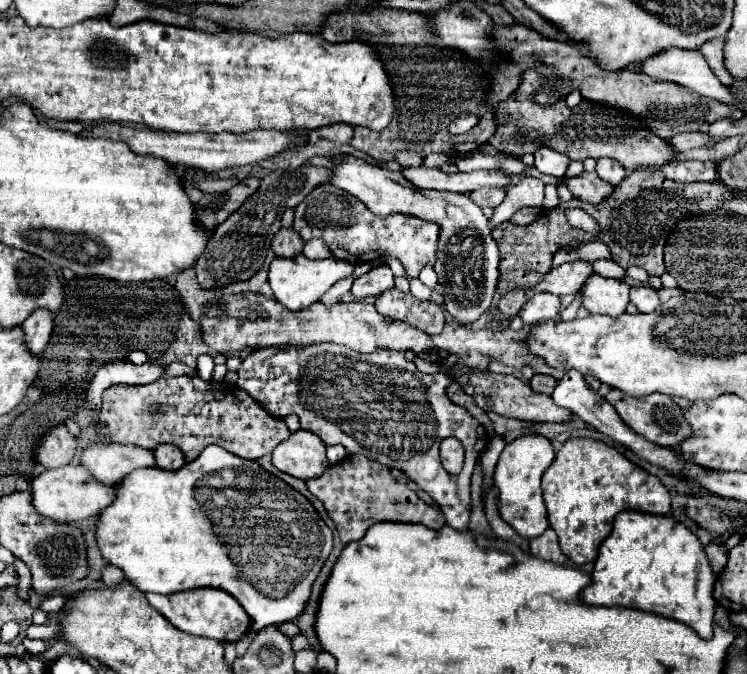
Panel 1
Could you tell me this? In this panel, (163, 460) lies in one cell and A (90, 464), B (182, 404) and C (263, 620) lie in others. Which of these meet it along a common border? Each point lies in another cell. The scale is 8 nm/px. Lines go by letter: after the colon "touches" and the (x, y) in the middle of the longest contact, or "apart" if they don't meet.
A: touches (154, 457)
B: touches (173, 445)
C: touches (170, 469)

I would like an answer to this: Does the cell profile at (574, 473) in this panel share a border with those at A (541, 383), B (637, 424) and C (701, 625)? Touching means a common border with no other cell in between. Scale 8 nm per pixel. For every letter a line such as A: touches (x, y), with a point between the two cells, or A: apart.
A: apart
B: apart
C: touches (614, 519)

